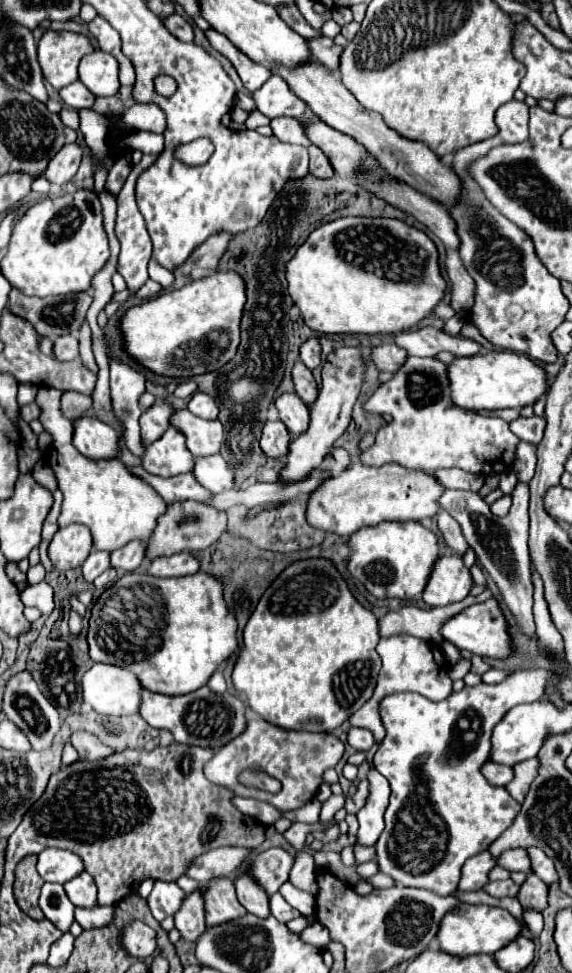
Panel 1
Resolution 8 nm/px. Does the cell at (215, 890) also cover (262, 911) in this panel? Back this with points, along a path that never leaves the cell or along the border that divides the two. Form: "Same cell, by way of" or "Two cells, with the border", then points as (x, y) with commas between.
Two cells, with the border (233, 881), (238, 902), (240, 902), (240, 904), (244, 906), (244, 908), (247, 910), (247, 913)

